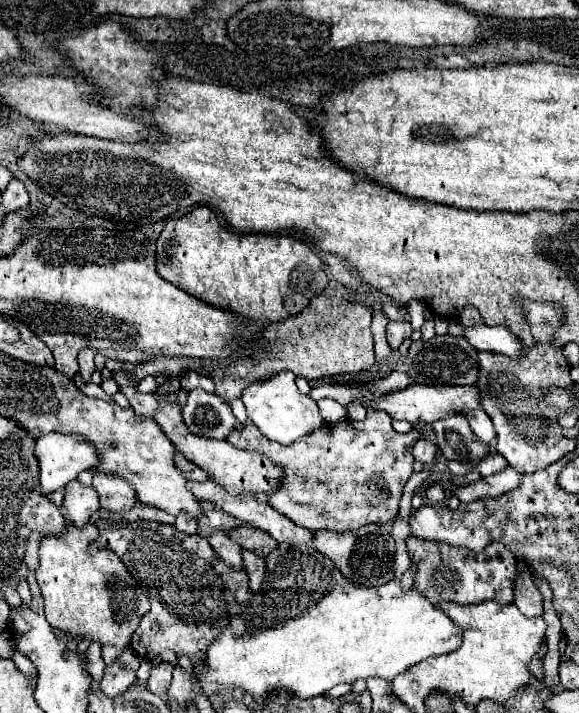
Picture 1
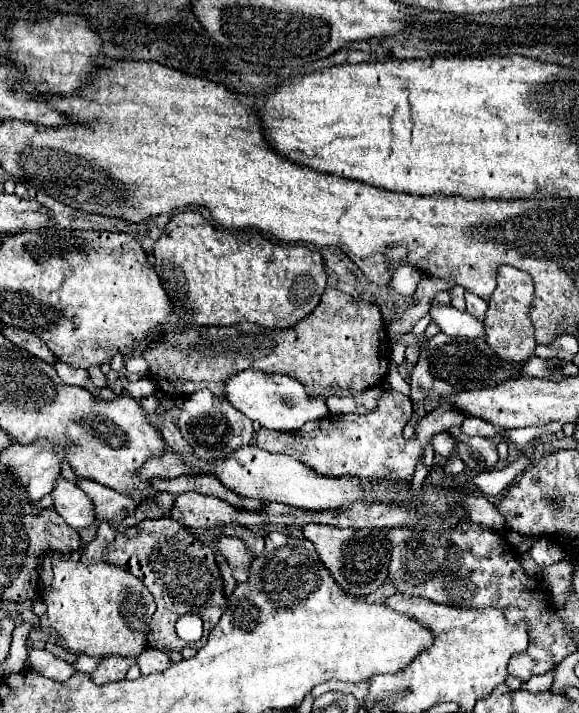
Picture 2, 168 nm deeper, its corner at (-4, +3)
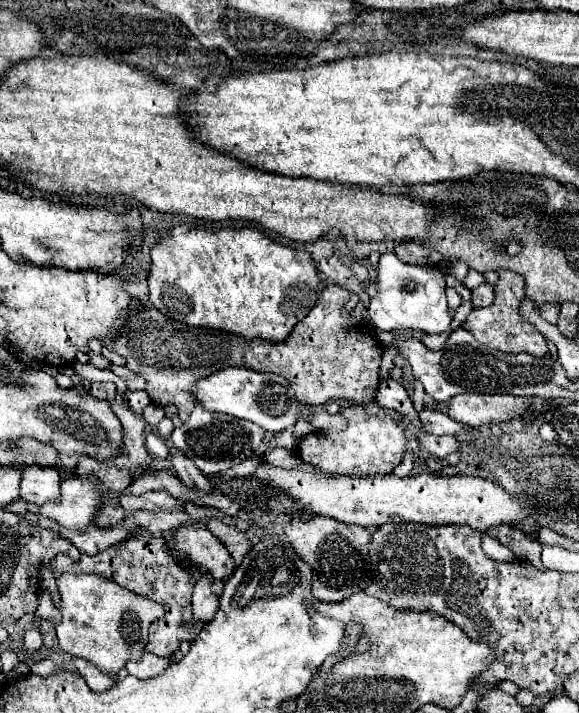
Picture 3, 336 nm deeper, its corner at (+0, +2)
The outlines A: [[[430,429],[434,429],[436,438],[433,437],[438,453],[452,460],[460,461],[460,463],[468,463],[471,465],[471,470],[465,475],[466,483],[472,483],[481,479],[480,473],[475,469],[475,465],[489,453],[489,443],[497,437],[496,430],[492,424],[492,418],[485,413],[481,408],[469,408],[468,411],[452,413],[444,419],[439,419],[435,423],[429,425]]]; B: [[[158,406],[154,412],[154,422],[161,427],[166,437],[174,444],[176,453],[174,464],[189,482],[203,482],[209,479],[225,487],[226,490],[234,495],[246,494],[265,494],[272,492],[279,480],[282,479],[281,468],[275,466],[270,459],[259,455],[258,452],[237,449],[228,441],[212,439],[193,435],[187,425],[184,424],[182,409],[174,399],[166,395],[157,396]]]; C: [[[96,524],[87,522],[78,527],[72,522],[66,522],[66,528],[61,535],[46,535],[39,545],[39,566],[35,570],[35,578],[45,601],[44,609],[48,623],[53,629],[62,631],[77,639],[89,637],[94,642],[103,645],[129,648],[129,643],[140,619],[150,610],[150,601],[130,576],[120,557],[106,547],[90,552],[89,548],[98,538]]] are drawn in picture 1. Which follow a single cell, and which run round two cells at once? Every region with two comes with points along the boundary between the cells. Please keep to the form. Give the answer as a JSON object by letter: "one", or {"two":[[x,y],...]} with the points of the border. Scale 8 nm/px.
{"A":{"two":[[465,412],[471,431],[487,446]]},"B":{"two":[[176,452],[179,451],[200,466],[210,478]]},"C":"one"}

